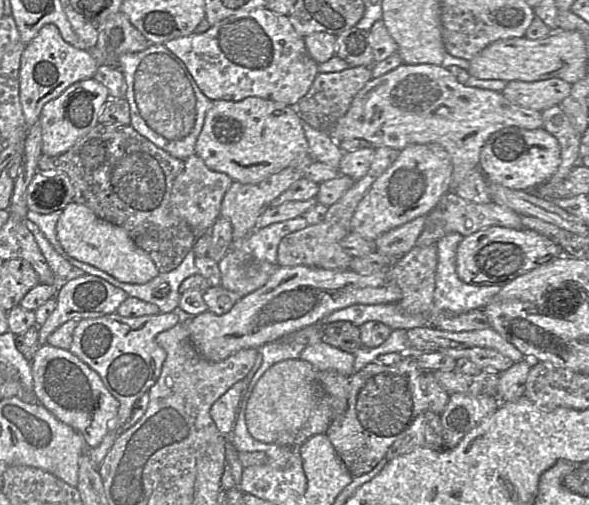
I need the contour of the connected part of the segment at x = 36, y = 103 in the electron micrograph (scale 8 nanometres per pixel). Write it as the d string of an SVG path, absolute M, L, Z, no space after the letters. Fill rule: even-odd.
M44 25L28 43L21 56L19 70L19 98L25 119L26 133L39 124L43 106L57 98L72 84L93 79L100 64L90 51L68 44L55 25Z

